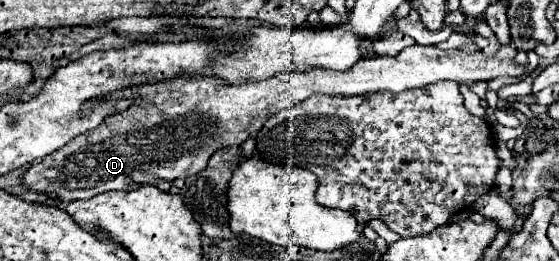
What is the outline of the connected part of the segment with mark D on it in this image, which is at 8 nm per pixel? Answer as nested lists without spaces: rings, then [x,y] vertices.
[[[409,46],[399,56],[371,56],[359,60],[347,72],[335,72],[325,68],[313,68],[309,72],[279,72],[267,80],[247,80],[241,84],[223,84],[221,78],[207,76],[207,78],[171,78],[163,82],[153,82],[151,86],[143,88],[143,104],[135,102],[127,110],[115,112],[103,120],[95,130],[75,136],[63,148],[51,152],[41,162],[31,164],[29,170],[23,174],[23,186],[31,188],[31,192],[47,194],[55,202],[73,202],[79,198],[91,198],[95,194],[127,188],[129,182],[137,184],[153,184],[157,178],[175,180],[193,176],[207,166],[207,160],[213,152],[225,146],[239,146],[247,138],[255,138],[263,124],[279,110],[291,108],[301,104],[313,94],[329,94],[329,96],[359,96],[367,92],[403,92],[409,88],[419,88],[425,84],[435,84],[439,80],[453,80],[459,84],[473,84],[479,80],[493,80],[499,76],[521,76],[527,70],[527,64],[517,64],[515,60],[499,60],[497,56],[485,56],[481,50],[463,52],[455,50],[441,50],[439,46]]]

